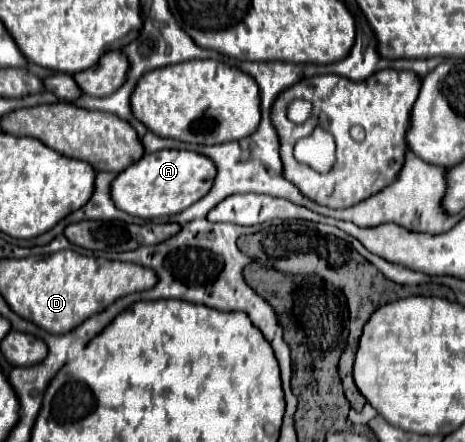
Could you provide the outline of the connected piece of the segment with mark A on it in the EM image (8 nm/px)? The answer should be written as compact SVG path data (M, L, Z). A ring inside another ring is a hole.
M163 149L155 153L145 153L137 163L123 169L111 181L111 199L117 209L141 217L169 217L177 215L185 207L193 205L209 187L213 185L215 167L211 159L195 153L195 151L177 151L177 149Z

